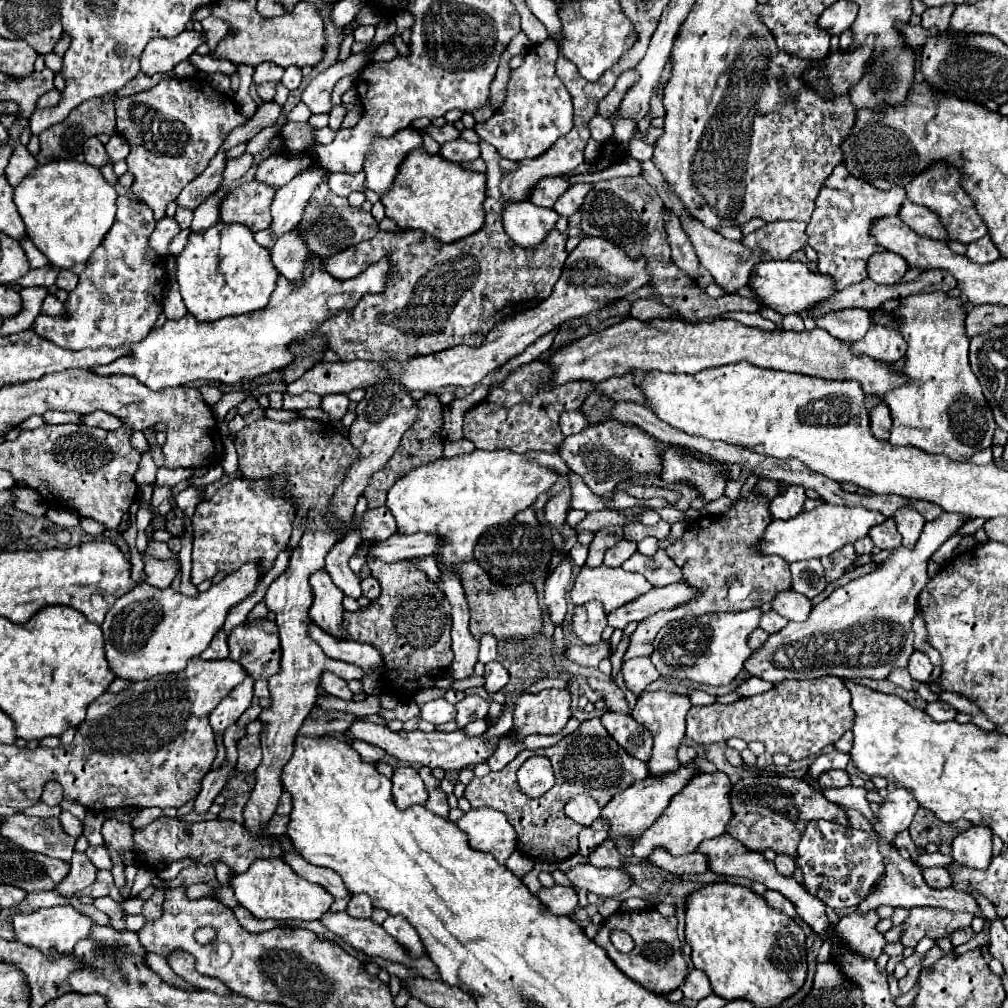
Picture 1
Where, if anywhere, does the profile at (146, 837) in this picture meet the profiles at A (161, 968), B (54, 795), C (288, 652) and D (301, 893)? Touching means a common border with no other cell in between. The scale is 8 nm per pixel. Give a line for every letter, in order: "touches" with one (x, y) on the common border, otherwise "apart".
A: apart
B: apart
C: touches (251, 834)
D: touches (254, 861)

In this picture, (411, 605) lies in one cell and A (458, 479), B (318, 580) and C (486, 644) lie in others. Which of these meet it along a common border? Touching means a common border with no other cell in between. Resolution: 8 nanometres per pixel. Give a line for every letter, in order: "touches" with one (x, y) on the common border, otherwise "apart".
A: touches (450, 624)
B: touches (340, 624)
C: apart

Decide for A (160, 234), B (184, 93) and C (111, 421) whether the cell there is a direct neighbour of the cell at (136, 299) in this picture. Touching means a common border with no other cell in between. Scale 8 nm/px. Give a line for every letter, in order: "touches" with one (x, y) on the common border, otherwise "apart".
A: touches (149, 246)
B: touches (147, 205)
C: apart

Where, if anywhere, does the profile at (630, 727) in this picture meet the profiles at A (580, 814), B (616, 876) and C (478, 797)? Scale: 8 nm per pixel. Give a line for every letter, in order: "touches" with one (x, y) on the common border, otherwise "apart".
A: apart
B: apart
C: touches (619, 744)

